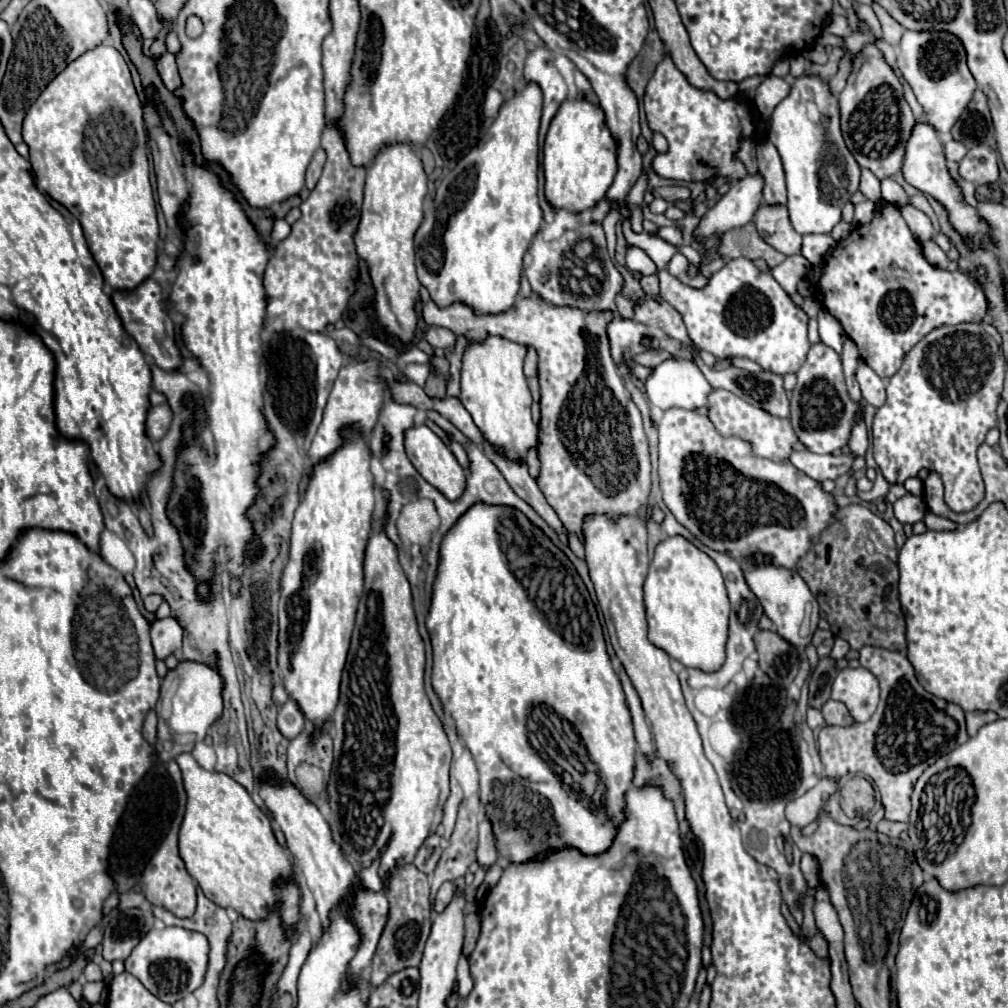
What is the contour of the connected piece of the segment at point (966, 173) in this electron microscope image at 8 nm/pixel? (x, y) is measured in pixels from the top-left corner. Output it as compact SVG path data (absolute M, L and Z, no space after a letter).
M972 147L960 161L958 173L962 179L976 185L998 181L998 159L992 147Z

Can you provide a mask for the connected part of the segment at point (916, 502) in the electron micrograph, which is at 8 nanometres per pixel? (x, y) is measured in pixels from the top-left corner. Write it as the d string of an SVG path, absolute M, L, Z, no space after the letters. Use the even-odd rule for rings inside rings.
M904 495L894 503L894 513L900 523L918 523L924 519L926 503L922 497Z

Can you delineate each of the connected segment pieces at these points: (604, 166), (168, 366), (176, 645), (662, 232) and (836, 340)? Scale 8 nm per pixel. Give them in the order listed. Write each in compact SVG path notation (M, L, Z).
M586 97L564 99L558 107L544 141L544 175L546 175L546 199L556 209L570 209L580 213L596 205L610 189L618 171L618 145L610 133L604 111Z
M148 277L138 287L130 289L130 291L114 291L110 297L112 297L112 303L116 307L116 313L124 325L124 329L128 331L130 337L134 337L134 341L144 351L144 355L148 355L160 369L176 371L182 363L182 357L180 357L180 351L174 341L172 317L168 315L168 311L164 311L164 303L160 303L160 299L164 299L160 285L152 277Z
M174 617L158 619L150 627L150 639L154 647L156 659L166 659L168 655L176 653L182 647L182 627Z
M662 227L658 231L658 235L671 245L681 246L683 244L683 236L679 228Z
M820 309L818 325L820 325L820 341L840 353L842 345L844 345L844 339L846 339L840 323L836 323L836 319L832 319L832 315L828 315L828 311Z

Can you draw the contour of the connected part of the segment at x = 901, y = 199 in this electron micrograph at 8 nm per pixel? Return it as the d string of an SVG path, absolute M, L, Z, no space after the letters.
M886 177L886 179L880 179L880 185L882 185L882 199L884 201L896 203L898 207L900 205L908 205L908 195L906 195L906 191L896 181Z

